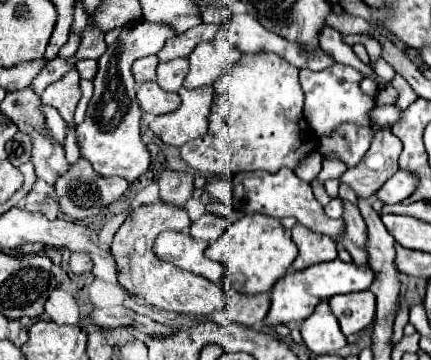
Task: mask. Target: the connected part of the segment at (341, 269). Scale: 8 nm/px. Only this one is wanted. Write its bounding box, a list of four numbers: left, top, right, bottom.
[265,259,373,325]

